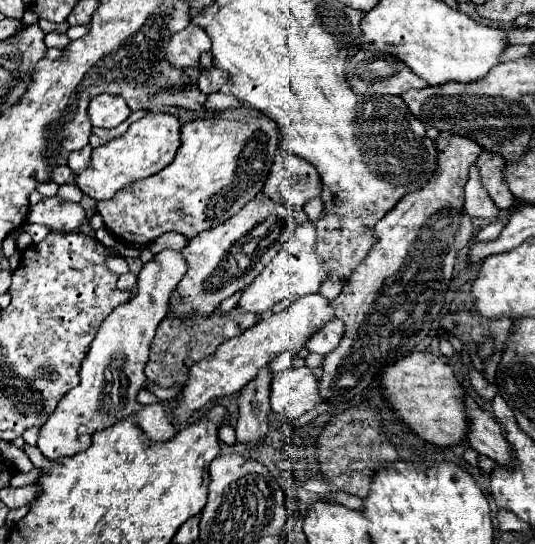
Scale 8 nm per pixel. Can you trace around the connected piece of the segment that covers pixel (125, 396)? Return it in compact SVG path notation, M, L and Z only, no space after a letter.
M163 250L151 262L143 266L137 276L137 294L127 302L117 306L101 324L91 350L81 366L81 382L75 386L57 406L57 410L41 426L37 448L47 460L59 460L65 456L75 456L91 446L91 436L119 420L133 416L135 424L151 442L167 442L175 436L177 428L165 416L165 408L159 404L139 404L137 394L145 386L145 364L149 360L149 344L155 338L159 322L167 316L167 300L183 274L187 264L181 252Z

